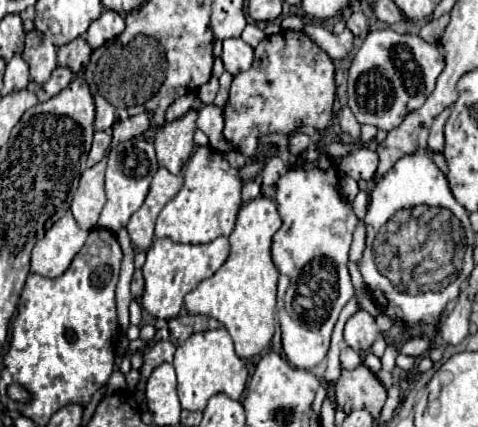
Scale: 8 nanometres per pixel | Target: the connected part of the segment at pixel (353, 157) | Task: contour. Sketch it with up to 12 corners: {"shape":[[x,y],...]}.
{"shape":[[361,146],[339,162],[355,180],[373,180],[377,154]]}

